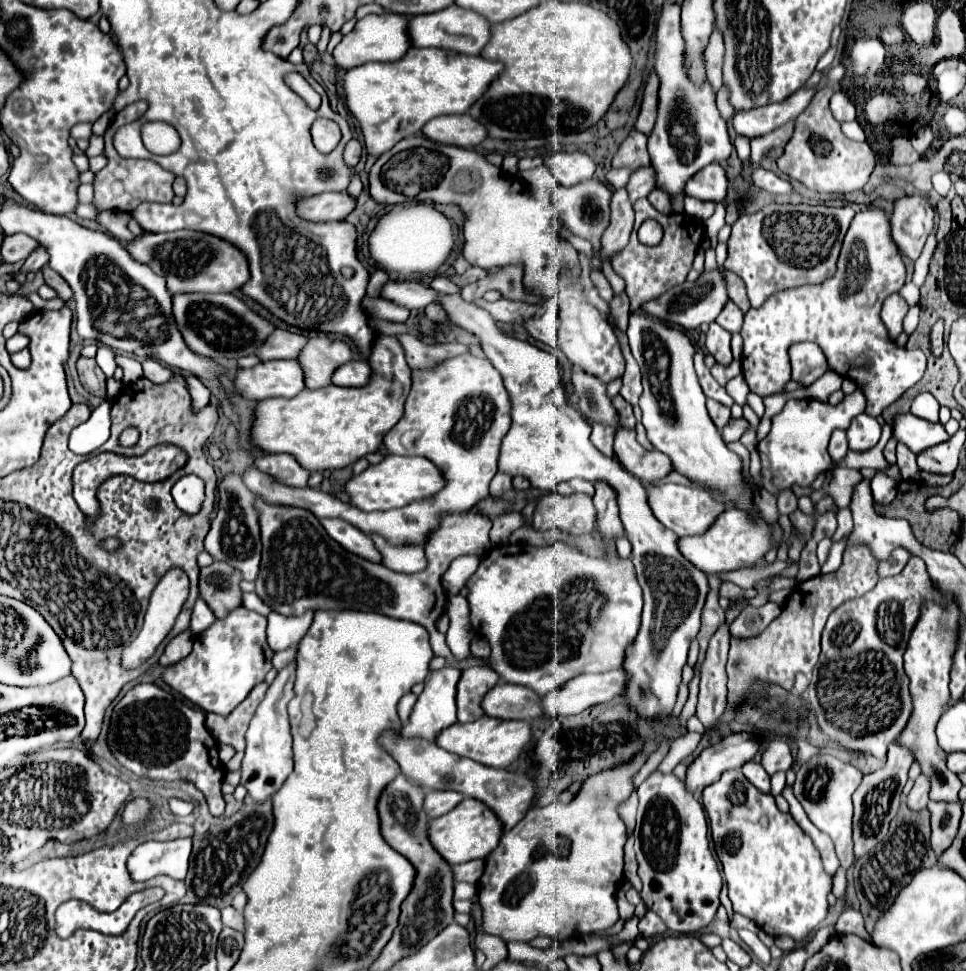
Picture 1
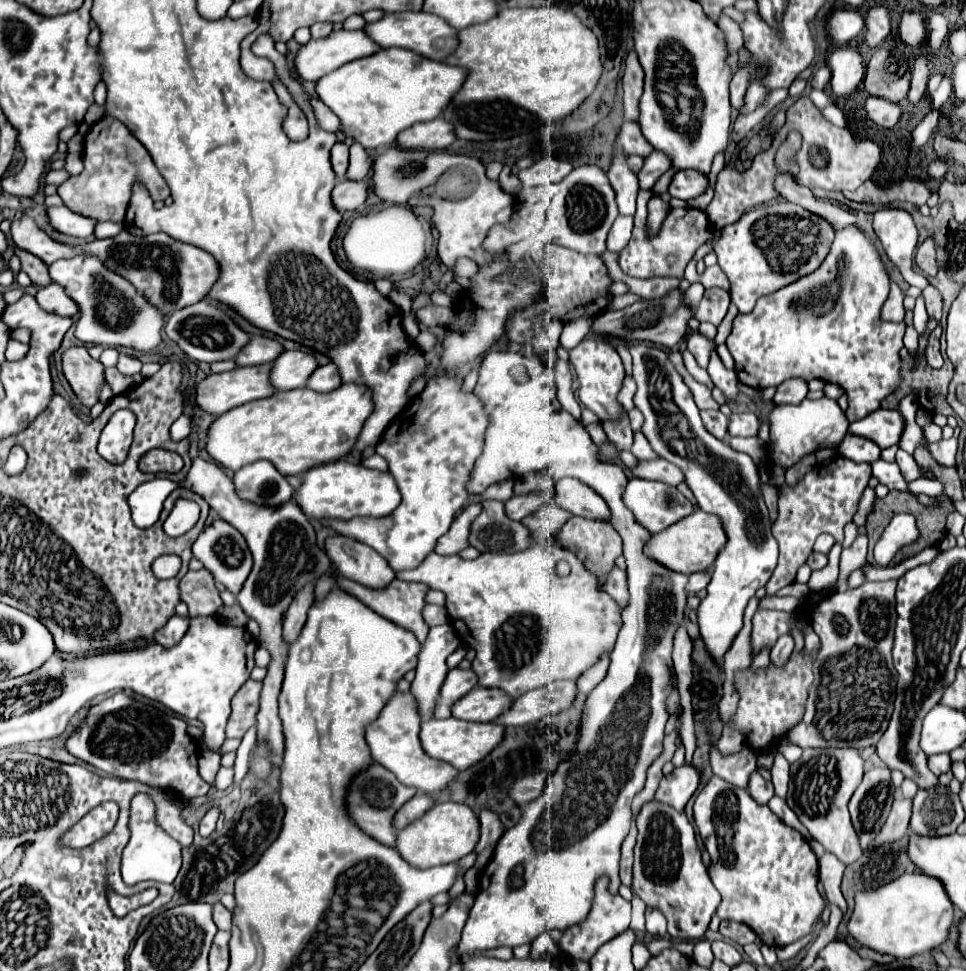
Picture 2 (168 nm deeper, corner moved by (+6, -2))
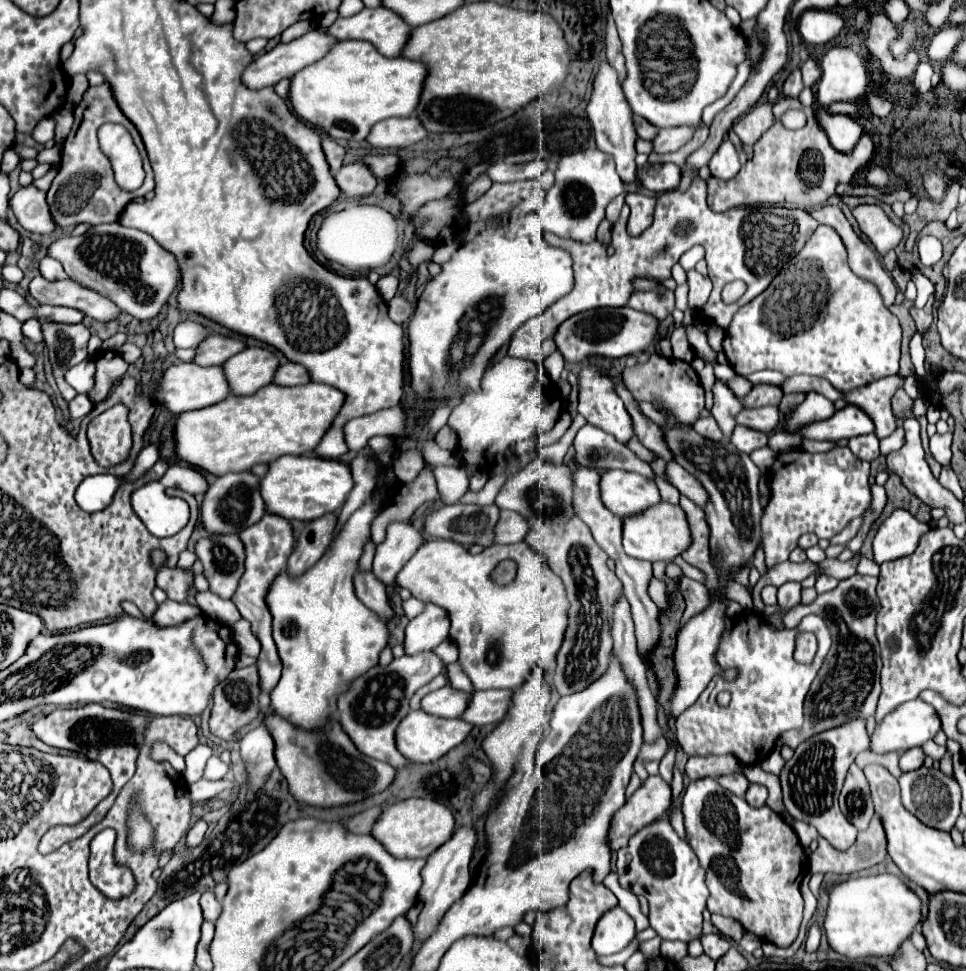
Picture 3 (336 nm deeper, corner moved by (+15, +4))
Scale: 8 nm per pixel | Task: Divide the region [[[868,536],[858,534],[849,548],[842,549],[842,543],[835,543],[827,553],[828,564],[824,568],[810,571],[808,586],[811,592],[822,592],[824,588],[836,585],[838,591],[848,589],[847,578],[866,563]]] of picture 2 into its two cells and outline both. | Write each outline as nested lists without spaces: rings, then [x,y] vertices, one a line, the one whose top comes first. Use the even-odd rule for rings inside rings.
[[[866,533],[858,534],[856,540],[849,548],[842,549],[840,555],[839,563],[839,577],[836,582],[838,591],[845,591],[848,589],[847,578],[849,574],[857,569],[862,569],[866,563],[867,557],[867,546],[868,546],[868,536]]]
[[[835,543],[827,553],[828,564],[824,568],[810,571],[808,586],[811,592],[822,592],[824,588],[836,585],[839,577],[840,555],[842,543]]]

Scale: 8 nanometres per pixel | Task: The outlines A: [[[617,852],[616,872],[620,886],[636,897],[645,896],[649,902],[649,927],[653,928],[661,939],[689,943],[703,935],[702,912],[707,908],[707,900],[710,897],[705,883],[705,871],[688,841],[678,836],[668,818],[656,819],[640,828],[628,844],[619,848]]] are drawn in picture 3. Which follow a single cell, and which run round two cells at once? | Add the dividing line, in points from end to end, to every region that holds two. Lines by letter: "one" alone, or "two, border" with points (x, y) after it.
A: one

